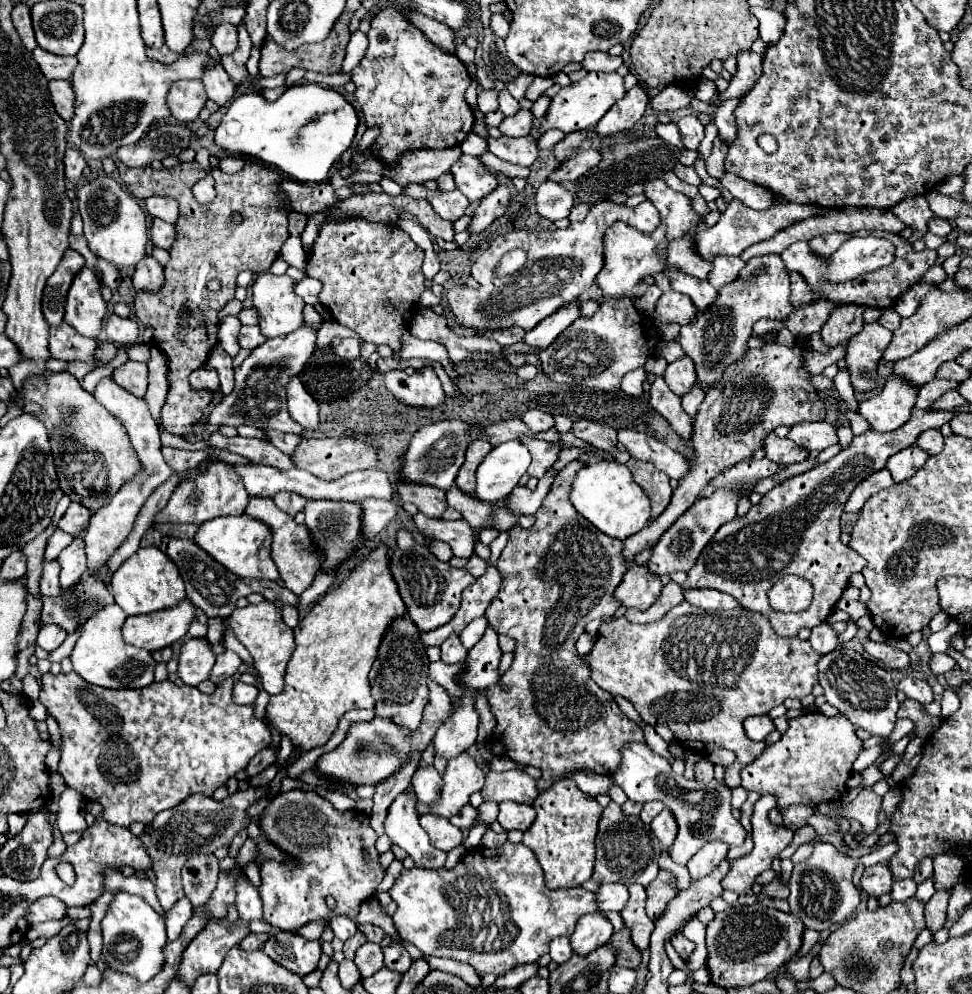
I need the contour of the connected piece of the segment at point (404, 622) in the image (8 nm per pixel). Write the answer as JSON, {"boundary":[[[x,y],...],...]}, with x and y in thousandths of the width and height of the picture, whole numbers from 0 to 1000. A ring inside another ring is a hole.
{"boundary":[[[408,621],[398,631],[394,645],[390,649],[390,659],[380,675],[382,685],[382,699],[386,703],[386,721],[398,721],[406,729],[427,735],[433,727],[435,711],[441,707],[441,663],[437,657],[437,649],[433,645],[433,635],[429,629],[419,621]]]}

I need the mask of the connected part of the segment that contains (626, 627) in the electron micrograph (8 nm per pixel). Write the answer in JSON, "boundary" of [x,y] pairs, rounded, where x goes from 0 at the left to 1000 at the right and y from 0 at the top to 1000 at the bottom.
{"boundary":[[[703,605],[701,609],[692,611],[682,623],[674,625],[674,627],[664,627],[664,629],[655,629],[655,627],[649,627],[645,625],[643,621],[637,621],[629,627],[620,627],[618,633],[616,633],[616,639],[614,639],[614,645],[608,653],[608,657],[602,661],[604,667],[608,669],[608,683],[622,695],[627,695],[629,699],[641,699],[643,703],[647,703],[651,707],[651,711],[655,713],[655,717],[659,719],[659,723],[668,729],[686,729],[692,737],[694,737],[694,743],[711,756],[717,756],[721,760],[727,760],[731,754],[752,754],[758,758],[758,764],[756,768],[747,773],[746,788],[749,792],[758,792],[760,790],[760,778],[764,772],[769,772],[771,768],[775,768],[789,752],[789,747],[773,745],[766,741],[766,735],[764,735],[764,723],[771,721],[771,719],[787,719],[791,717],[795,711],[803,709],[808,703],[826,703],[828,699],[834,697],[836,689],[841,689],[841,665],[845,663],[845,659],[841,655],[836,655],[836,651],[832,649],[832,645],[824,645],[822,641],[801,641],[789,621],[781,619],[781,617],[773,617],[769,613],[752,613],[752,615],[725,615],[725,613],[719,613],[715,609],[709,609],[707,605]]]}

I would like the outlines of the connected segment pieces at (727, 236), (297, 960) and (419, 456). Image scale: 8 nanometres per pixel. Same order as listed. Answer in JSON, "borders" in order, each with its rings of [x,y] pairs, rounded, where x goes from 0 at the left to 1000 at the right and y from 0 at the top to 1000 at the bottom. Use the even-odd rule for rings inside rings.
{"borders":[[[[752,202],[748,212],[742,216],[742,220],[738,222],[736,228],[729,230],[719,230],[719,234],[715,236],[715,248],[719,253],[719,257],[727,263],[731,263],[731,259],[736,257],[762,257],[769,248],[783,244],[783,242],[791,242],[797,234],[810,230],[812,226],[818,226],[822,222],[828,222],[832,218],[838,216],[849,216],[853,210],[847,208],[838,208],[838,206],[793,206],[787,212],[775,212],[769,210],[766,206],[762,206],[760,202]]],[[[283,939],[271,951],[271,957],[293,975],[314,983],[326,975],[330,949],[312,945],[306,939]]],[[[466,422],[466,424],[450,424],[450,426],[443,426],[439,430],[431,432],[421,446],[419,460],[417,460],[415,472],[410,476],[415,480],[415,484],[431,486],[431,488],[445,488],[450,492],[462,494],[470,480],[472,470],[476,468],[478,452],[485,446],[485,442],[480,438],[483,430],[485,430],[483,426]]]]}

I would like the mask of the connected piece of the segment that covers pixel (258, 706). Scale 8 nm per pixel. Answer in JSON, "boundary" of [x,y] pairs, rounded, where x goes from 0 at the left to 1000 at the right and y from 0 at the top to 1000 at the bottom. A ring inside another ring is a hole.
{"boundary":[[[269,694],[264,703],[262,704],[262,720],[266,723],[273,723],[274,711],[277,707],[278,699],[273,695]]]}

